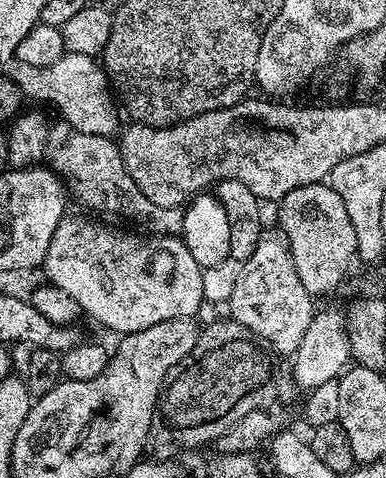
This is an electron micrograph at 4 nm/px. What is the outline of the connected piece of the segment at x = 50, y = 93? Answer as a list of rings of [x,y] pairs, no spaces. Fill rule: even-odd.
[[[66,52],[47,68],[18,63],[18,87],[26,100],[47,101],[55,105],[70,128],[82,134],[112,136],[117,127],[117,103],[102,64],[94,57]]]

